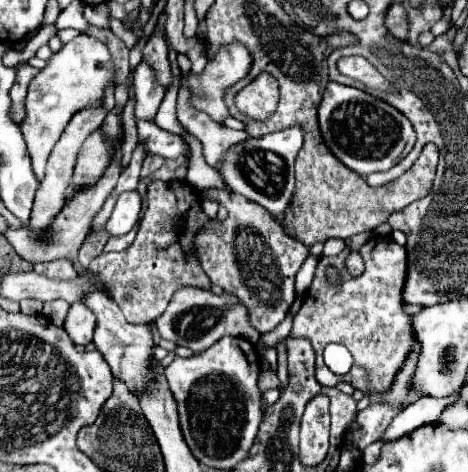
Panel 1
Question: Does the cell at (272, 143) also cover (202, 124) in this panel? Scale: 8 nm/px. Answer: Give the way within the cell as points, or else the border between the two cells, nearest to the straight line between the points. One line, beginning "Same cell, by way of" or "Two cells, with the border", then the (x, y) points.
Two cells, with the border (227, 147), (234, 144), (240, 144), (241, 142), (244, 142), (245, 140), (248, 140), (252, 137)

